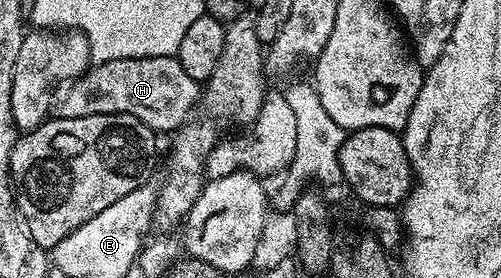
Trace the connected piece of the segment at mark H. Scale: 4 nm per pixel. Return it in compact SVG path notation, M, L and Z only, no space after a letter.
M177 55L149 56L148 58L120 58L112 62L97 64L91 67L78 81L75 81L59 108L56 108L57 117L80 118L91 117L92 114L132 114L140 118L156 134L162 132L173 133L191 119L190 111L200 104L200 84L184 70Z

